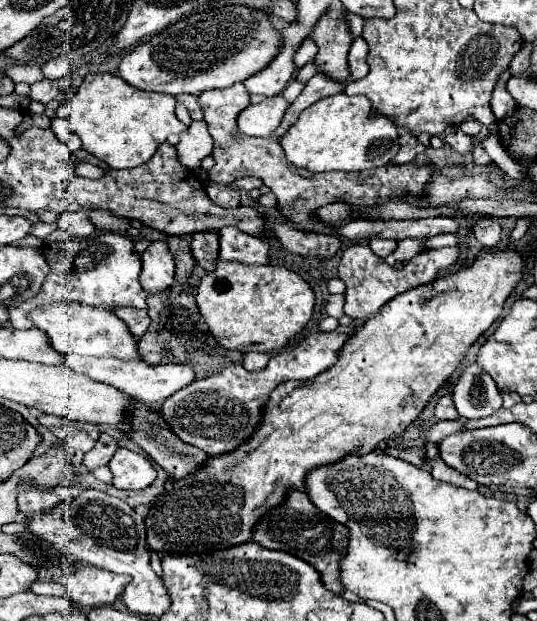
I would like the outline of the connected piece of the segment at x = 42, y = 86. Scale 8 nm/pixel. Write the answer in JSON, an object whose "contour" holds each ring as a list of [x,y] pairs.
{"contour":[[[41,80],[31,86],[31,98],[37,102],[43,102],[43,104],[55,100],[57,94],[59,94],[59,86],[55,80]]]}

